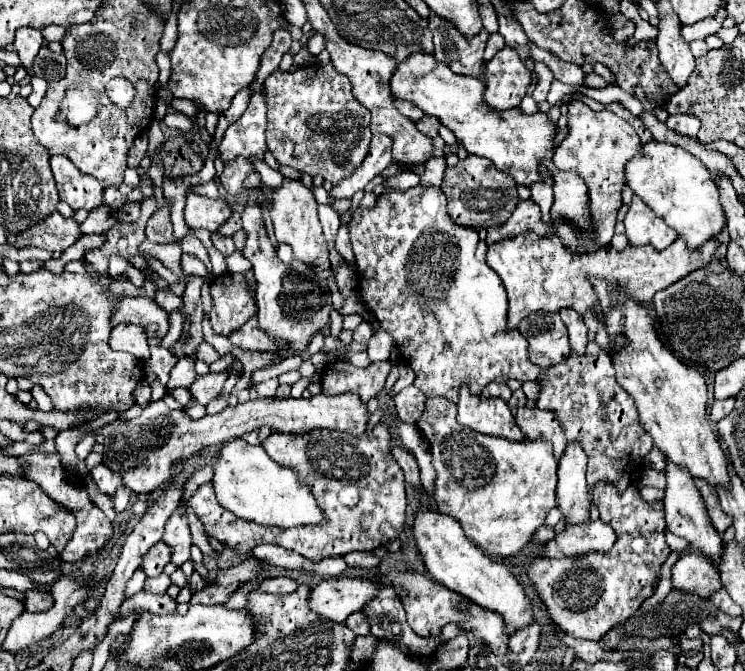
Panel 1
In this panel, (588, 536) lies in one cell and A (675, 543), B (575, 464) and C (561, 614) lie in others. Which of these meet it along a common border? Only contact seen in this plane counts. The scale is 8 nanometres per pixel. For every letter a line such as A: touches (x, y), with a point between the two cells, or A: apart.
A: apart
B: touches (579, 524)
C: touches (589, 552)

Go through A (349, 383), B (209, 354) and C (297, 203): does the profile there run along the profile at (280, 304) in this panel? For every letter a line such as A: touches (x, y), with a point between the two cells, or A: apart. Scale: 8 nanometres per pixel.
A: apart
B: apart
C: touches (301, 261)

